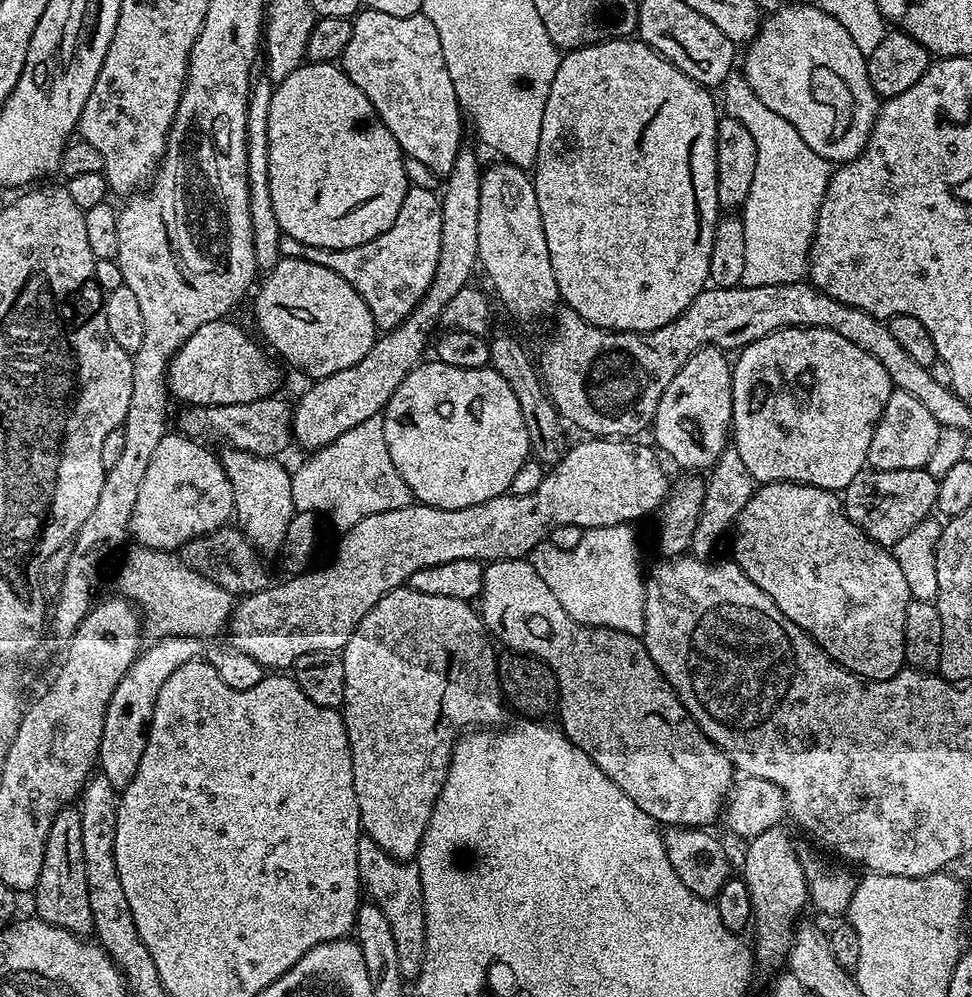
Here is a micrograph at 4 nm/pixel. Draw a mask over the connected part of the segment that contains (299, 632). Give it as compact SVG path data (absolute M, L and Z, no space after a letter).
M584 438L581 444L573 443L561 460L545 471L534 494L505 494L462 510L442 510L429 504L411 502L402 509L386 510L385 513L362 518L340 536L336 557L332 561L329 559L311 572L293 575L293 580L285 584L273 583L258 594L243 597L232 609L231 647L242 650L242 654L250 654L254 662L266 670L288 670L294 661L302 658L302 654L339 653L343 650L346 642L350 642L350 634L354 634L358 622L366 618L369 610L388 592L405 587L409 578L418 570L426 570L426 566L442 566L442 562L463 560L522 560L531 557L532 551L545 543L558 526L601 528L637 522L643 516L651 517L668 495L670 480L660 469L661 457L657 449L651 443L640 442L636 438Z

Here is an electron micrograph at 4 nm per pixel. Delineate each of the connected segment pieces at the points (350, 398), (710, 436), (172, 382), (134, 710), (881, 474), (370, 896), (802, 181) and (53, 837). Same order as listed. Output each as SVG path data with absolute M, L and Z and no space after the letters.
M461 150L454 162L454 170L443 181L440 205L442 206L442 247L438 253L438 270L434 270L434 282L426 290L426 294L420 299L418 306L411 311L410 315L391 331L377 335L376 345L368 351L366 358L346 370L338 370L338 374L330 374L326 378L309 383L309 388L300 396L300 401L295 401L292 413L292 434L295 443L301 444L307 450L317 450L326 447L328 443L334 442L339 435L353 430L366 418L383 413L389 398L393 396L394 390L405 380L408 373L421 363L426 344L430 342L434 326L440 321L440 316L458 290L469 287L472 271L477 271L480 263L478 254L478 205L482 198L480 189L480 174L482 163L474 153Z
M700 348L674 374L674 382L666 386L662 398L658 402L656 419L650 425L650 432L656 435L654 444L665 457L669 456L680 470L708 470L712 463L730 444L732 427L732 364L729 353L723 348Z
M225 318L198 326L198 330L194 330L194 334L190 334L190 338L186 338L186 342L176 351L168 364L168 391L175 399L177 396L184 400L180 402L185 405L230 406L265 400L267 396L281 391L281 365L265 351L255 335L247 336L230 321Z
M165 636L152 644L149 649L141 651L130 670L126 670L122 682L118 682L118 690L114 690L110 698L106 722L102 726L98 768L118 790L122 790L134 774L138 774L138 762L142 758L142 750L146 750L148 724L154 714L158 690L162 690L166 678L170 678L170 674L174 674L184 661L199 660L205 655L205 641L198 636Z
M868 466L854 474L850 486L844 488L844 512L874 543L895 546L902 538L913 535L928 515L933 515L939 485L939 479L931 476L927 467L880 470Z
M361 835L358 842L358 874L367 899L386 914L386 922L390 922L390 934L394 934L394 942L398 949L398 970L402 970L405 981L415 981L422 970L422 962L426 954L426 918L424 917L424 895L422 894L422 878L420 869L415 863L395 860L378 842L366 835Z
M743 74L729 76L722 85L723 92L723 111L730 118L742 122L742 126L746 126L746 130L750 130L750 138L754 138L754 146L758 146L758 162L754 166L754 182L750 182L750 194L746 198L742 209L742 219L744 221L744 229L746 230L746 267L742 269L742 285L745 288L753 288L754 286L778 286L779 284L801 283L810 272L810 253L812 250L812 239L816 233L816 219L820 213L822 198L826 194L828 179L831 178L834 171L833 165L826 158L814 154L814 150L810 150L810 146L806 146L806 142L802 142L802 134L798 134L798 130L794 130L794 126L790 126L790 122L786 122L786 118L782 118L782 114L774 114L774 110L770 110L770 106L763 104L762 98L758 98L758 94L754 94L754 90L750 90L750 86Z
M69 806L58 810L54 822L50 822L50 834L46 838L46 850L42 858L42 874L38 874L35 896L35 915L50 926L64 928L81 938L93 931L90 886L86 886L86 854L82 854L82 818L79 807Z

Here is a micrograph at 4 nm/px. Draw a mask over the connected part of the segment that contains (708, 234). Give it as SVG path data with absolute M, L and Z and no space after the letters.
M625 38L622 40L607 40L601 44L591 44L585 48L571 49L561 59L558 66L558 74L554 74L554 82L550 86L550 98L546 98L546 110L542 114L542 134L538 138L538 154L534 165L534 183L536 185L536 197L538 198L538 210L542 214L542 230L546 234L546 250L550 250L550 266L554 266L554 282L558 282L560 299L567 307L575 310L586 322L590 322L596 328L609 328L611 332L649 332L658 330L658 326L666 326L666 322L674 322L678 314L682 314L698 298L698 294L704 291L709 283L708 271L710 270L710 246L714 242L714 230L718 219L720 203L716 197L716 121L718 119L718 100L703 84L694 82L678 66L674 66L665 56L659 56L654 49L639 38Z

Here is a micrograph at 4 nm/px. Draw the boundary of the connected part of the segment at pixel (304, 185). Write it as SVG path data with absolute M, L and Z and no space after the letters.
M305 62L301 64L294 74L286 74L282 82L275 85L270 98L270 199L274 202L274 214L278 217L278 226L283 235L290 238L298 238L298 242L306 242L306 246L318 246L319 248L349 248L350 246L362 246L370 242L370 238L378 238L398 218L398 210L402 206L402 198L409 190L408 179L404 173L404 161L406 157L400 151L394 134L378 118L370 98L350 82L343 67L336 64L314 64Z

